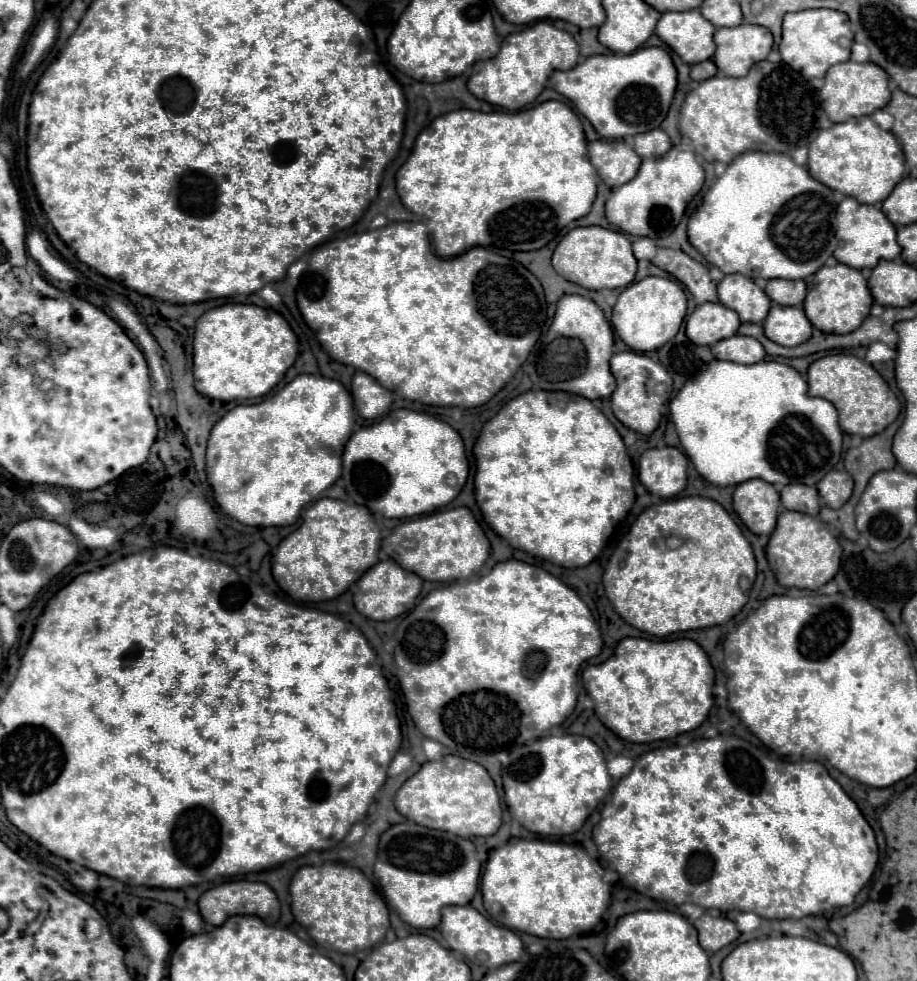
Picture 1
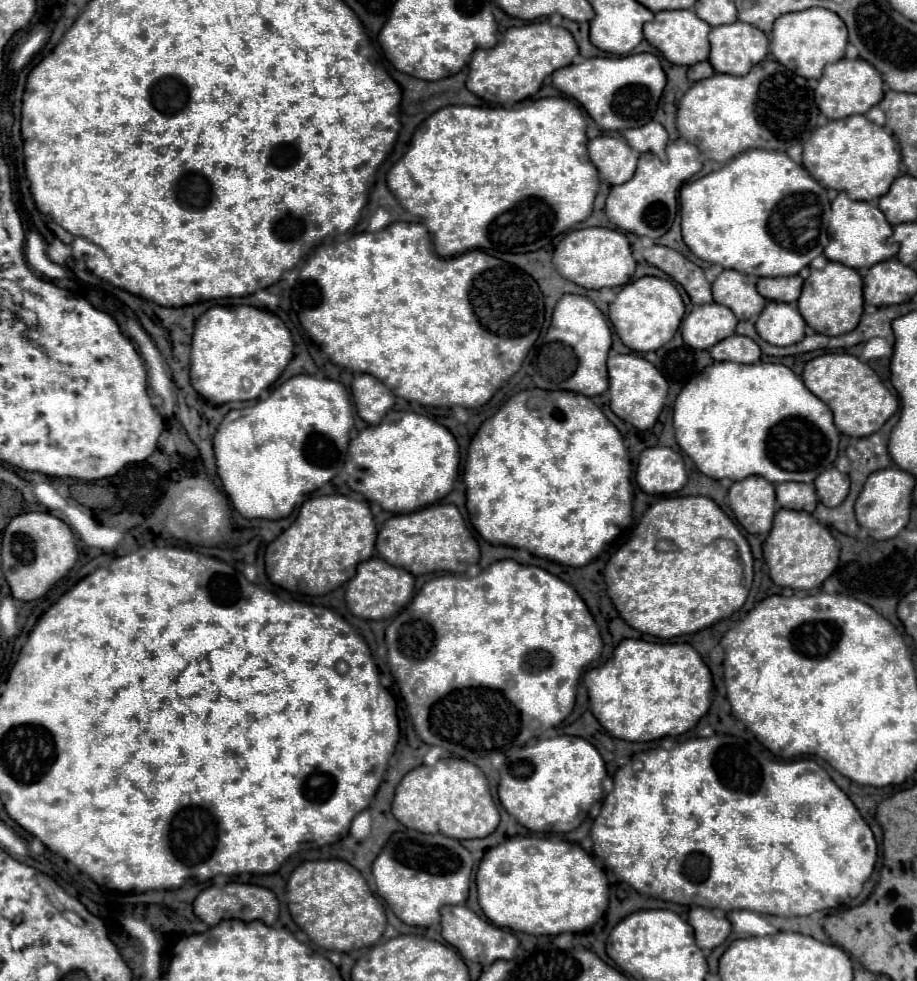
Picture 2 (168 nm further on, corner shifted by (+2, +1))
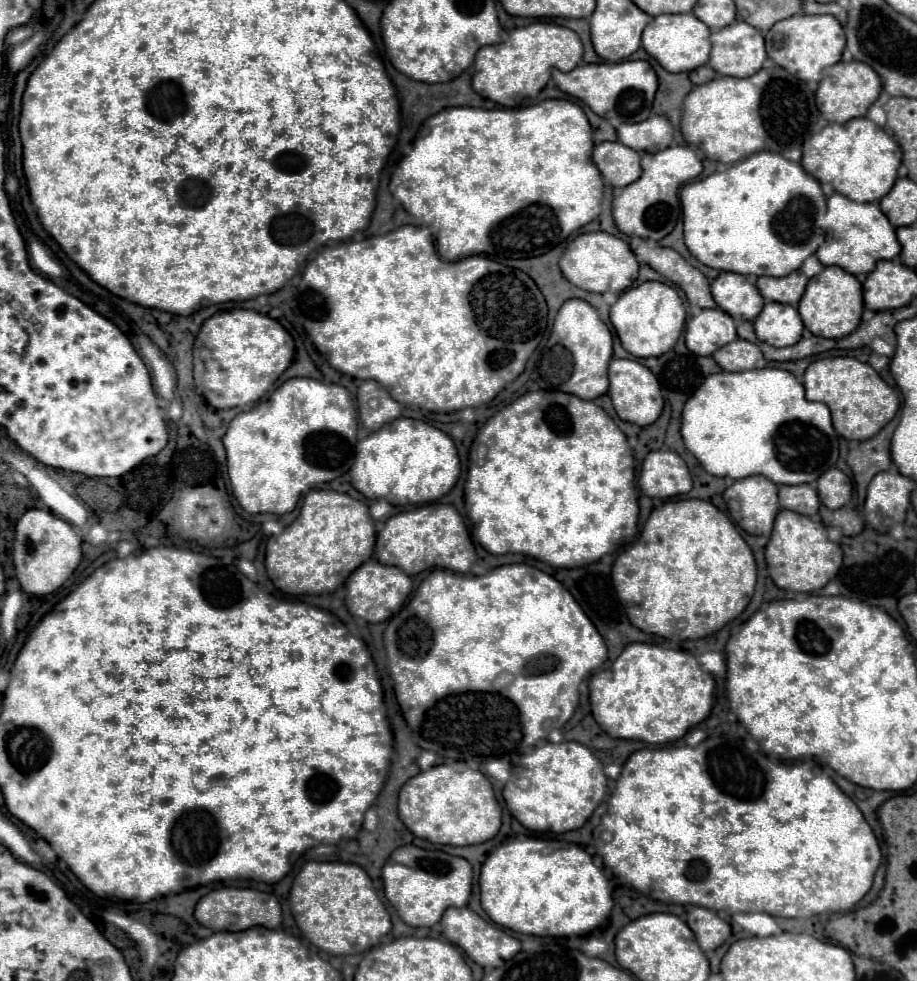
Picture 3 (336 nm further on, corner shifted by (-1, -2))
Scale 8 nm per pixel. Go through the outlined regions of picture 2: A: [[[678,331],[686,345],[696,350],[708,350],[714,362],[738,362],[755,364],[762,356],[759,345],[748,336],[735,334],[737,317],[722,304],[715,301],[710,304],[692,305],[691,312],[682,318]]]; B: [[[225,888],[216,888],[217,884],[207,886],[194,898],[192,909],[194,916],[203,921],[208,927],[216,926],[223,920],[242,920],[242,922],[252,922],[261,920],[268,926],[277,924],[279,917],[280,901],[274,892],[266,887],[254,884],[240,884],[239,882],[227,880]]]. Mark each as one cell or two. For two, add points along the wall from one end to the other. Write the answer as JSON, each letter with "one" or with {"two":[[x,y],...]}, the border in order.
{"A":{"two":[[734,334],[717,341],[707,349]]},"B":"one"}

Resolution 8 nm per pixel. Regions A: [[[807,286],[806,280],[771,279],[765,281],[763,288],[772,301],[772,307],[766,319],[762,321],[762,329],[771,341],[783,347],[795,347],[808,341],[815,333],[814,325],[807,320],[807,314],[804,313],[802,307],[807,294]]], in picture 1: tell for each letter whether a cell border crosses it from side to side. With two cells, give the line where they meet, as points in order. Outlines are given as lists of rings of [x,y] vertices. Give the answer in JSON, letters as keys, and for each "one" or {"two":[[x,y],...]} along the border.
{"A":{"two":[[772,304],[787,305],[801,307]]}}

